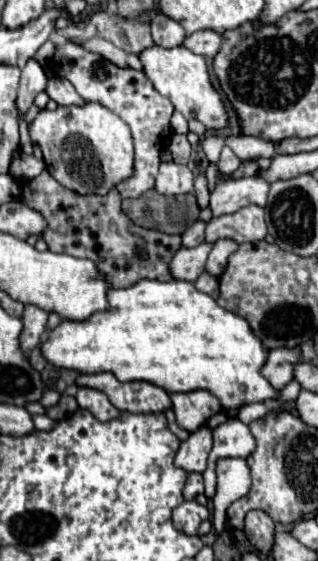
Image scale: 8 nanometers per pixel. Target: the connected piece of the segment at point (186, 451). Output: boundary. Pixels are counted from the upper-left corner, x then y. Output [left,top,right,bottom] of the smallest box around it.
[175,425,213,473]

